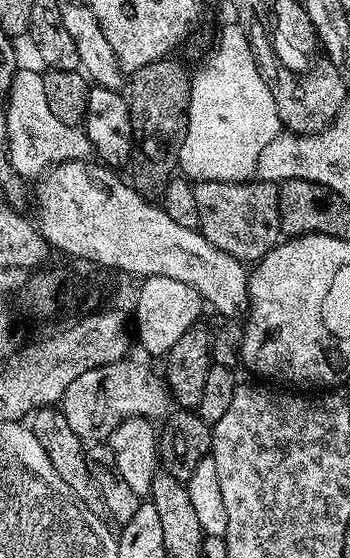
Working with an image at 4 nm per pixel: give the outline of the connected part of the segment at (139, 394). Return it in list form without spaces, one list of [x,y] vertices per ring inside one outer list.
[[[121,360],[114,364],[106,364],[102,368],[90,368],[90,372],[82,372],[70,388],[61,396],[58,409],[66,416],[66,424],[80,437],[85,444],[100,444],[111,439],[114,428],[118,428],[127,418],[146,418],[149,420],[163,420],[170,413],[170,395],[168,384],[159,373],[156,374],[148,366],[133,360]]]

